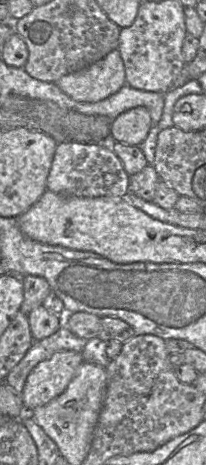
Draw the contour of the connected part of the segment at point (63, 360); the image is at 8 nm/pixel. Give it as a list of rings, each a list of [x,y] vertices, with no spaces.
[[[66,351],[38,363],[27,376],[21,393],[25,410],[32,411],[61,395],[82,362],[82,353]]]

